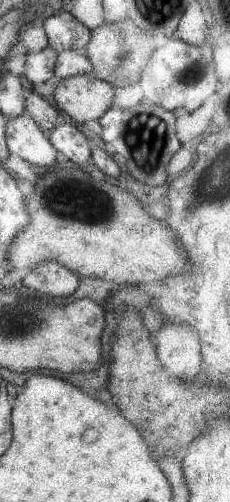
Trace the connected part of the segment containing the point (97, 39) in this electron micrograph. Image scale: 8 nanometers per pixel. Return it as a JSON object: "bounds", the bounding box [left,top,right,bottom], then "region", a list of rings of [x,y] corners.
{"bounds":[84,19,154,89],"region":[[[126,19],[116,23],[104,22],[100,25],[100,29],[90,31],[90,41],[86,45],[84,54],[91,63],[91,72],[96,79],[120,89],[140,79],[152,51],[154,51],[152,36],[142,31],[138,25],[134,25],[130,19]]]}

